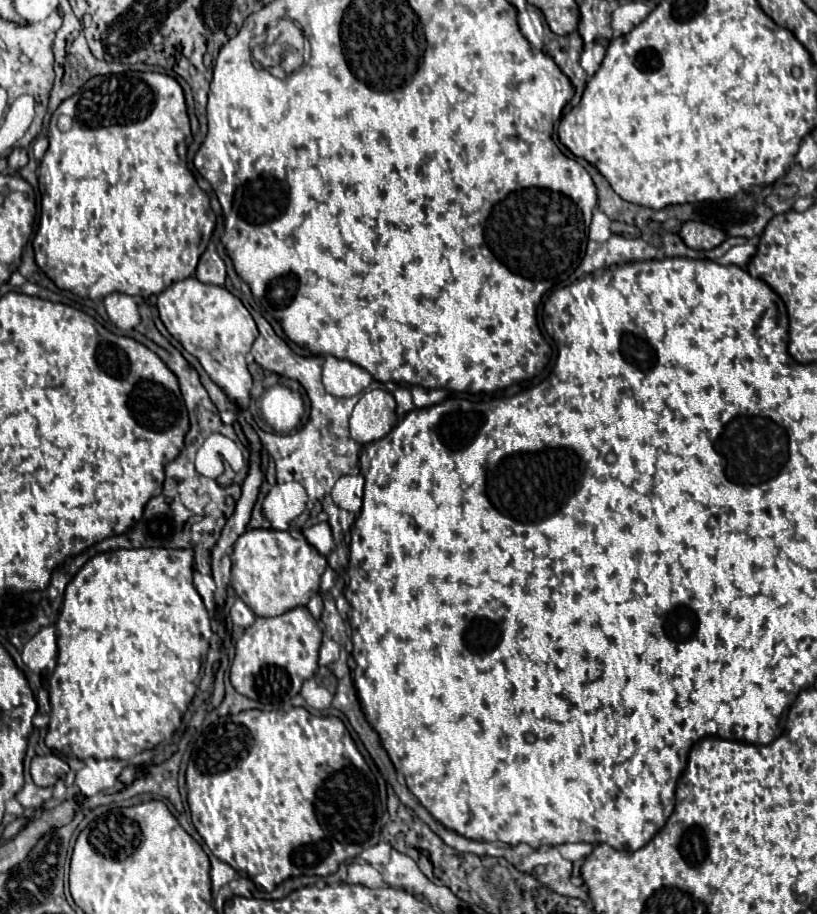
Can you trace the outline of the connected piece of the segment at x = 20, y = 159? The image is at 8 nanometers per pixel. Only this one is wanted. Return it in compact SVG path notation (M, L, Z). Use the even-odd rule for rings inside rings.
M13 148L13 152L11 152L9 158L7 158L7 166L13 168L13 170L19 170L19 168L23 168L25 164L27 164L27 150L23 150L23 148Z

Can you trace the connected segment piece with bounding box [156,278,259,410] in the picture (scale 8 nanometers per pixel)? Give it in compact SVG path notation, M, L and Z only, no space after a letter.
M197 278L173 282L157 296L156 307L167 332L193 354L211 380L221 386L243 410L249 404L251 374L245 366L245 356L257 338L257 326L239 298L227 288L203 284Z

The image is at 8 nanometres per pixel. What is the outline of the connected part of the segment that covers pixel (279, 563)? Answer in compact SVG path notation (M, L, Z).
M272 528L265 530L249 530L237 538L233 544L233 552L230 556L233 566L231 566L231 586L235 594L255 612L255 616L277 616L283 614L291 608L305 606L313 594L319 592L319 582L321 576L327 568L325 556L321 556L313 546L300 534L298 538L289 530L281 531Z

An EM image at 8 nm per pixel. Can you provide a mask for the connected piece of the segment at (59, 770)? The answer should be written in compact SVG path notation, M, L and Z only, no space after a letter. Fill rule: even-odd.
M53 754L35 756L31 762L31 776L37 786L55 786L55 782L63 774L67 774L67 770L69 770L69 766Z

